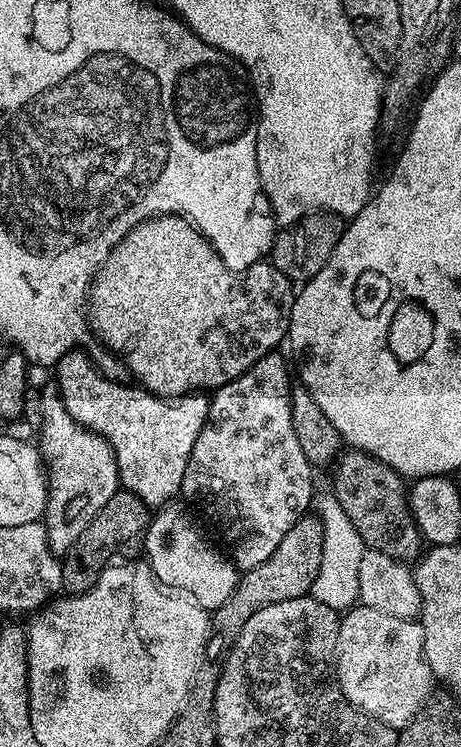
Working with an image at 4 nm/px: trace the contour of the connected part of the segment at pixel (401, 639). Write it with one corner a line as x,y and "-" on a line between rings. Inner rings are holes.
353,606
343,613
334,671
342,694
359,712
397,730
405,728
419,714
433,691
434,677
424,657
424,631
419,619
394,618
373,608

